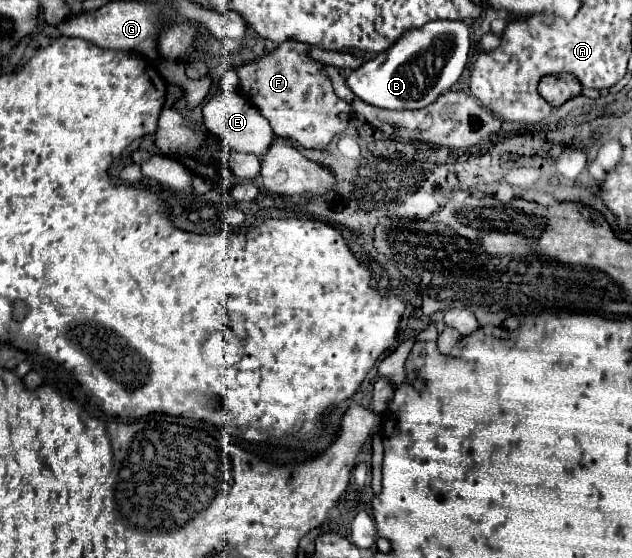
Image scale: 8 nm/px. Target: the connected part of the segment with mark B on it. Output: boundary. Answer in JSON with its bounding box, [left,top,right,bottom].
[348,21,470,109]

